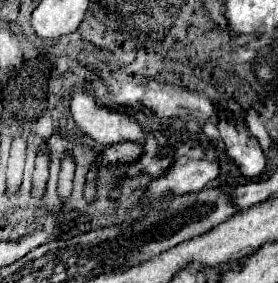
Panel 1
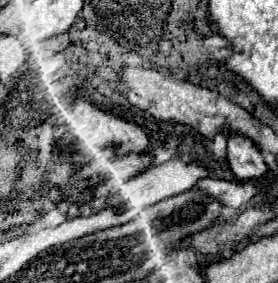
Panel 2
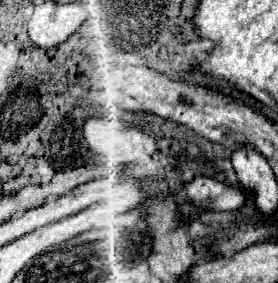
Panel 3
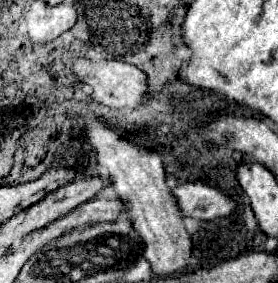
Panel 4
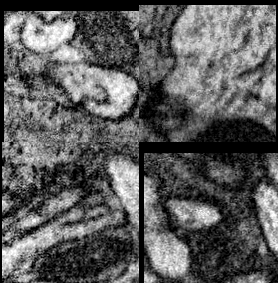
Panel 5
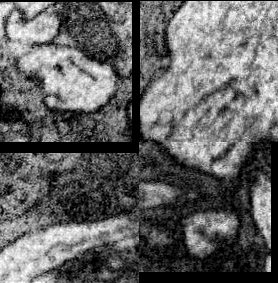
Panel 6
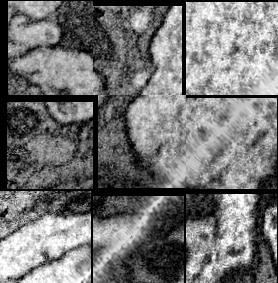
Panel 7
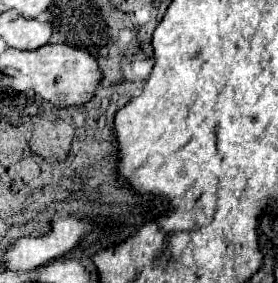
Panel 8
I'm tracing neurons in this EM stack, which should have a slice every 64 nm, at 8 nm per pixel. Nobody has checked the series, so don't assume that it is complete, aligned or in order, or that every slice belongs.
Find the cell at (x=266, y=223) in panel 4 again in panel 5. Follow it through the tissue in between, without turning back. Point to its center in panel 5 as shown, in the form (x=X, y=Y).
(x=273, y=213)

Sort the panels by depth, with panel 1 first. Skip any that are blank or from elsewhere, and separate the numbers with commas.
1, 2, 3, 4, 5, 6, 7, 8

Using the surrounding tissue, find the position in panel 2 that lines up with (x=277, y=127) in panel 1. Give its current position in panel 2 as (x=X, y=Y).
(x=275, y=123)

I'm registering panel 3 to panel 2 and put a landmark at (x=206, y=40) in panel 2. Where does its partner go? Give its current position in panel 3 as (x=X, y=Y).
(x=208, y=40)

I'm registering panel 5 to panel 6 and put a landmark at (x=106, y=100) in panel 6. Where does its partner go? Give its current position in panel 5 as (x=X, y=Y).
(x=116, y=108)

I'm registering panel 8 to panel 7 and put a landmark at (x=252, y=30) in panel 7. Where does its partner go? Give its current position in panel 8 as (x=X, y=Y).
(x=255, y=25)

